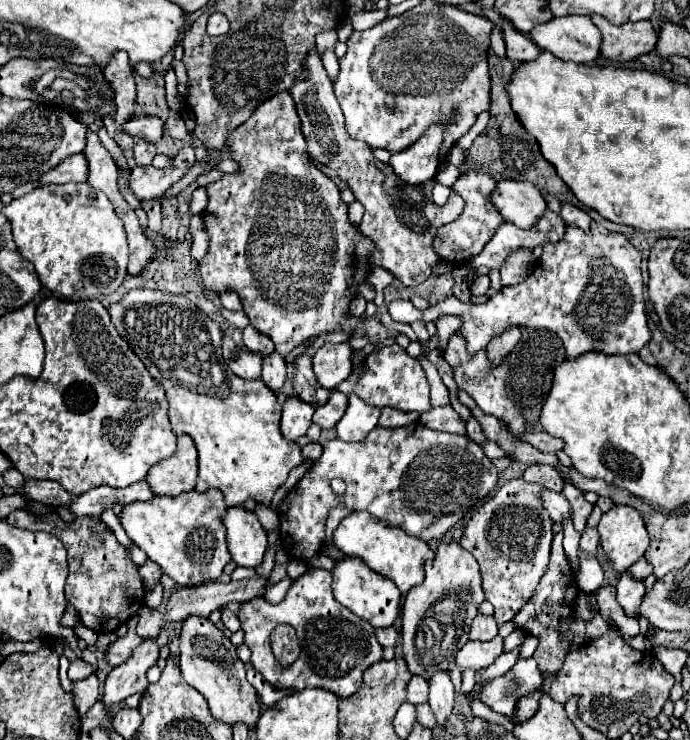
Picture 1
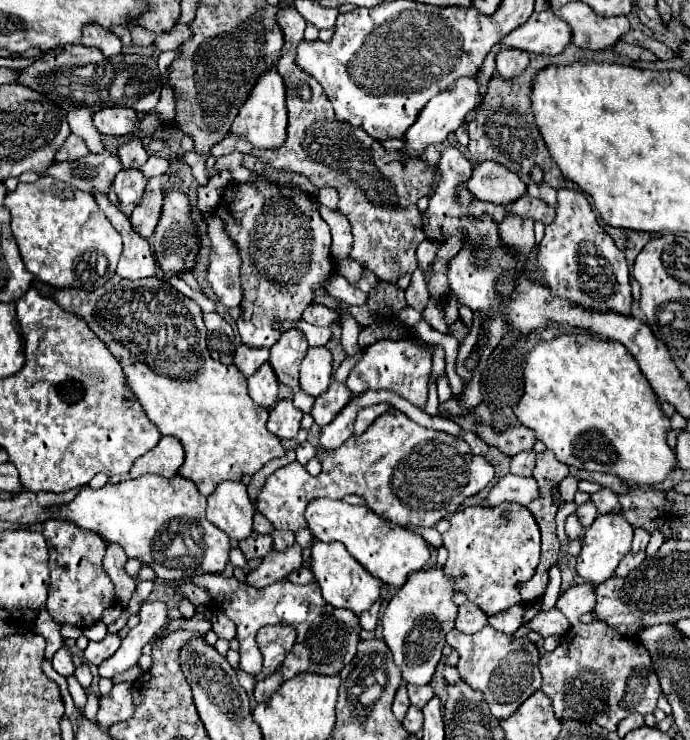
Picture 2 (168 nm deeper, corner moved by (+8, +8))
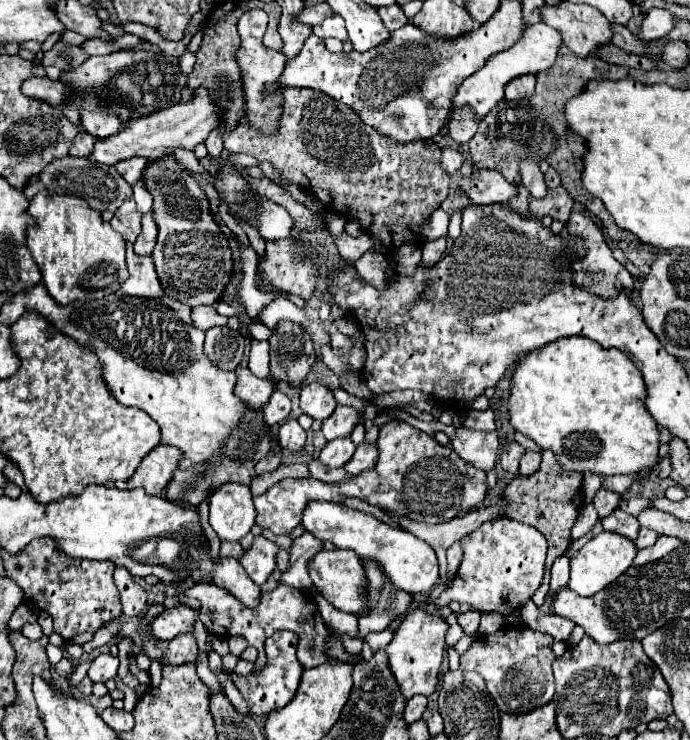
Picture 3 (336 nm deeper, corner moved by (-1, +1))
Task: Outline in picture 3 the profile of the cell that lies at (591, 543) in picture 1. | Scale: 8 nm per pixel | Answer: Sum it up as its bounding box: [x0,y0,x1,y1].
[593,487,621,519]

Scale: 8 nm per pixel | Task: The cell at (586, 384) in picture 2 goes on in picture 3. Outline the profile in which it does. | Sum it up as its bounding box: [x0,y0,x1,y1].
[509,337,659,475]

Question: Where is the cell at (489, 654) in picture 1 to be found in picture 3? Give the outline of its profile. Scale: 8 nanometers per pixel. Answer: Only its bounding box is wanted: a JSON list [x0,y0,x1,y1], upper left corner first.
[461,627,553,713]

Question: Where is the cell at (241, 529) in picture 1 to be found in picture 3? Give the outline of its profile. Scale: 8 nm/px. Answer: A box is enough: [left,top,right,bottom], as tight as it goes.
[209,483,255,541]

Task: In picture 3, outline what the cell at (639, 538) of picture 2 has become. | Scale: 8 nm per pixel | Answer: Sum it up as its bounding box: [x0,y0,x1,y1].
[635,527,659,549]

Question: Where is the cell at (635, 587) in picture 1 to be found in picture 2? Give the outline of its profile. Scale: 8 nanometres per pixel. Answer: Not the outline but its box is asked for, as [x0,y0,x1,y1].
[616,552,646,576]

